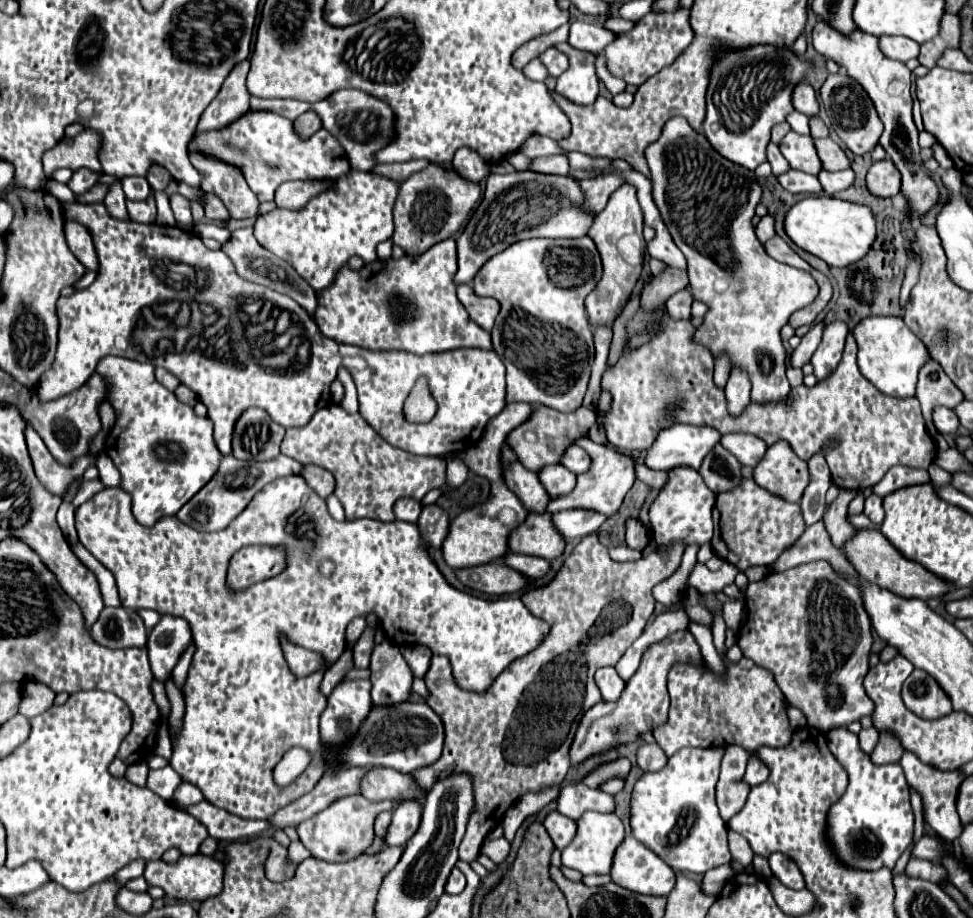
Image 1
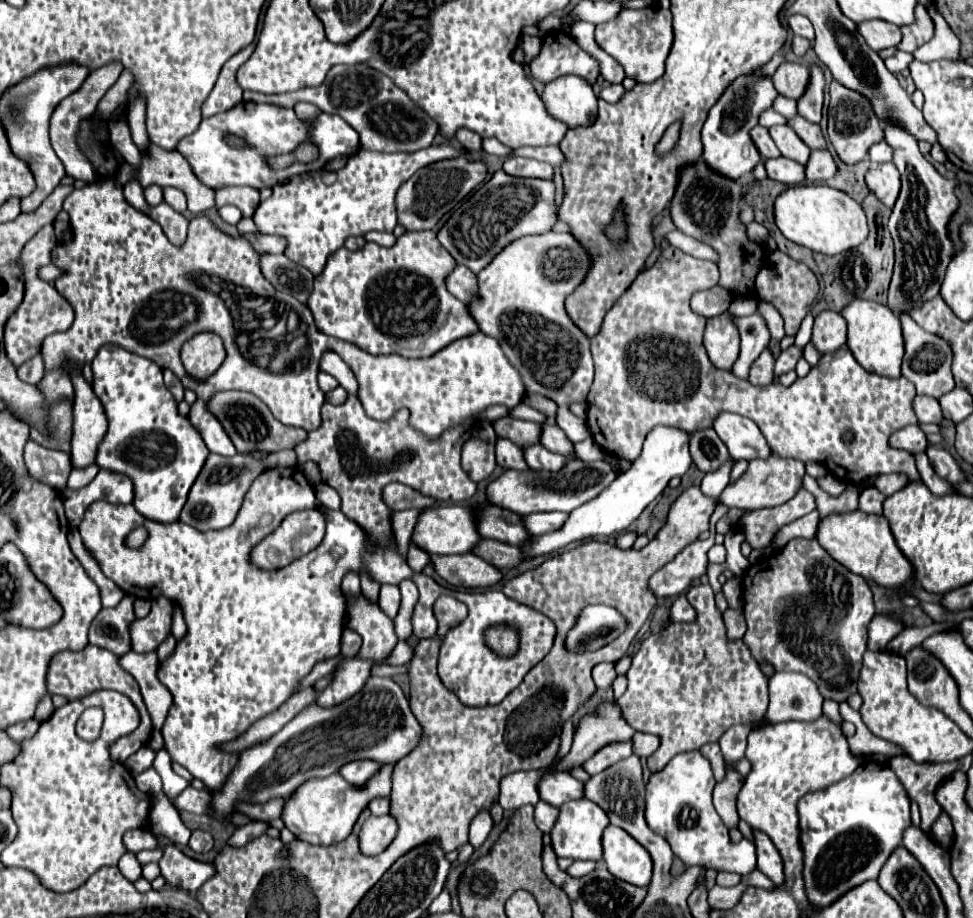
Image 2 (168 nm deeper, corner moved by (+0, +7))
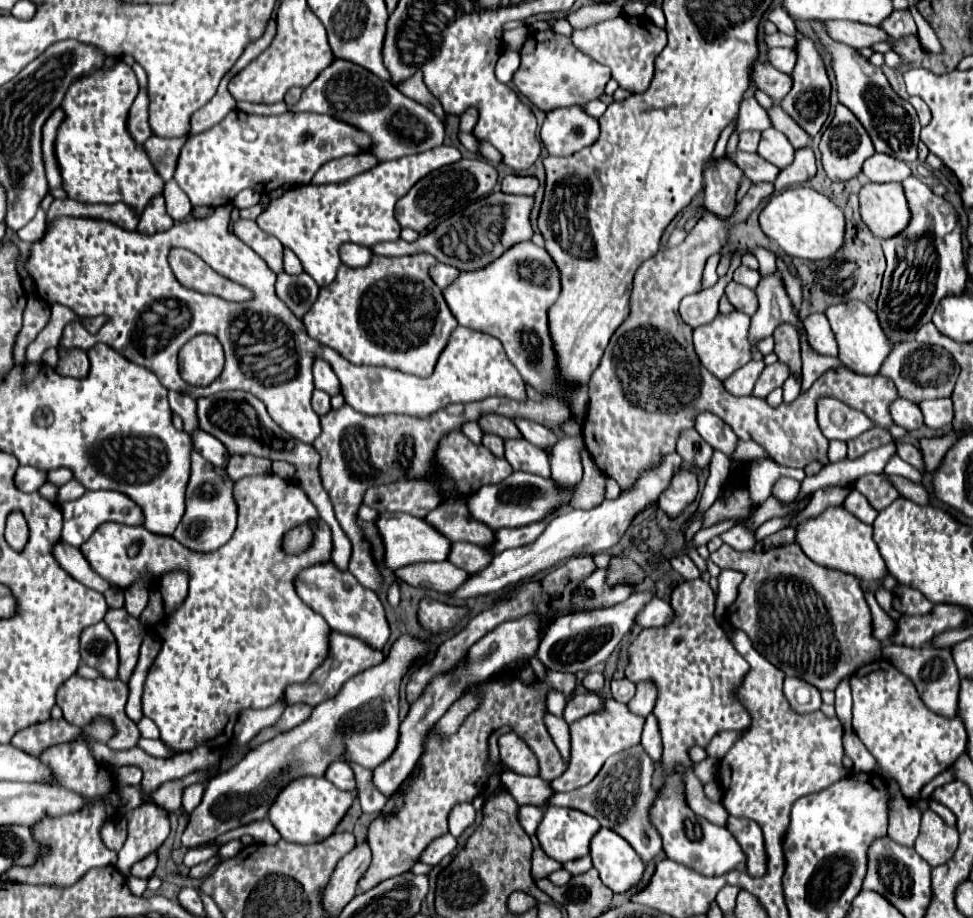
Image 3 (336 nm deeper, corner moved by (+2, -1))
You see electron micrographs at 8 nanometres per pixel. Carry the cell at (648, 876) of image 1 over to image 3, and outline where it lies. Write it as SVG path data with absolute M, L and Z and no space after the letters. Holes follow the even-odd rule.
M601 828L593 836L591 858L601 880L615 894L623 894L635 888L645 872L637 852L609 828Z

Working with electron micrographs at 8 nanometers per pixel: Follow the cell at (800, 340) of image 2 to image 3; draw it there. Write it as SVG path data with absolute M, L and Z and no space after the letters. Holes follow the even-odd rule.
M791 374L783 384L783 400L795 400L801 392L801 374Z

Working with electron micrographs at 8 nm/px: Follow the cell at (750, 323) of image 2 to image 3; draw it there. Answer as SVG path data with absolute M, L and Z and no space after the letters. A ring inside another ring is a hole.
M777 272L761 278L761 282L757 286L757 298L759 298L759 310L751 316L751 328L749 328L749 344L751 344L753 360L763 358L757 344L763 338L771 336L779 324L789 322L799 330L799 322L793 312L791 300L789 300L789 296L781 284L781 276Z

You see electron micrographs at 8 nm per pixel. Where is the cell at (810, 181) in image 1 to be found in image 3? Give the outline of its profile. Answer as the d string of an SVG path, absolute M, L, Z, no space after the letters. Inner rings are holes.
M735 152L733 160L743 168L745 176L751 178L753 182L775 182L777 180L777 172L779 168L769 164L765 158L761 158L759 154L747 154L747 152Z

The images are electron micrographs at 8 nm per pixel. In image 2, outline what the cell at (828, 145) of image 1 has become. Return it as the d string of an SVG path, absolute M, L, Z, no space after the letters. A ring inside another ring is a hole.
M793 116L787 120L787 124L795 130L795 134L811 148L825 148L825 140L823 140L823 134L821 134L821 128L819 124L811 124L809 120L805 120L803 116Z

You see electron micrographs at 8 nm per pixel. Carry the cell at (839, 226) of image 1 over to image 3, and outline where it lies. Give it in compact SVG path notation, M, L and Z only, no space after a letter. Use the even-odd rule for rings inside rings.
M797 186L787 188L773 196L767 206L759 214L761 230L781 246L785 254L791 258L807 258L807 260L823 260L835 256L845 244L845 214L843 210L829 200L825 194L819 194L813 188Z

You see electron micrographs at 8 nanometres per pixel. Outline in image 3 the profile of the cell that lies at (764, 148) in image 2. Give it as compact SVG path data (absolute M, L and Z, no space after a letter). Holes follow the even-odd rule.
M741 132L739 134L739 146L737 150L743 150L743 152L757 152L757 144L761 140L761 134L759 132Z

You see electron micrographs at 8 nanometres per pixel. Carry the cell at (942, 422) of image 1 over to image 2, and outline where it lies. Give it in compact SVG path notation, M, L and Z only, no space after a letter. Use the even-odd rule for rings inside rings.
M915 396L913 398L913 412L919 422L933 422L939 424L943 420L943 414L939 412L939 404L931 396Z

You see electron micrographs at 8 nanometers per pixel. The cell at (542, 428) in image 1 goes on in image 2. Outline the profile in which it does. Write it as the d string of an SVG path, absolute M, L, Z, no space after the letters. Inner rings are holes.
M511 416L495 420L493 428L499 438L509 438L511 442L515 442L521 448L527 444L533 444L533 442L539 442L539 432L541 432L539 424L527 422L527 420L517 420Z

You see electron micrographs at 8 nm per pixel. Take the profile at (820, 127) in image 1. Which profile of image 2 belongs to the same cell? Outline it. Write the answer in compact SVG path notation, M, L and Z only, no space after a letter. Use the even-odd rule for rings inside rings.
M817 64L809 66L809 74L811 74L809 84L807 84L803 96L797 100L797 112L799 112L799 116L807 118L809 122L819 124L821 122L821 110L823 110L825 76Z

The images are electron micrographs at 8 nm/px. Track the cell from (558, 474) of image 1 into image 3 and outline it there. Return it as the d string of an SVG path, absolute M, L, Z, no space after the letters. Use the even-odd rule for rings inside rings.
M523 438L505 442L505 458L513 470L531 472L531 474L539 474L543 478L549 478L549 472L551 472L549 454L541 452L541 448L529 444Z

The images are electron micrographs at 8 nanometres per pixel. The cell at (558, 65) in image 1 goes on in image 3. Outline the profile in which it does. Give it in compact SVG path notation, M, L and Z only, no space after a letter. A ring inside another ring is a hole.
M545 30L545 32L535 32L527 36L527 42L521 48L521 66L515 72L513 82L519 88L519 92L525 94L535 106L549 112L559 106L587 104L599 98L609 78L611 78L609 68L595 62L587 54L579 52L573 46L571 38Z

